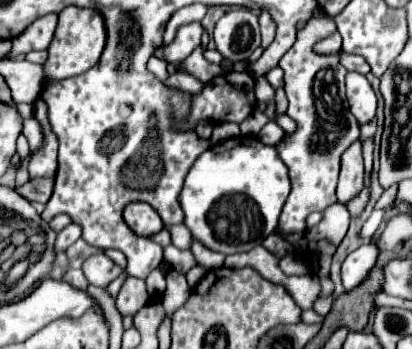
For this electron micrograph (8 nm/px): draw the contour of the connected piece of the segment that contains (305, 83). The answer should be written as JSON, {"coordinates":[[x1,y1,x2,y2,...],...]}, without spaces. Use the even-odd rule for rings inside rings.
{"coordinates":[[331,16,311,18,309,36,297,36,297,42,279,62,279,66,285,70,285,92,289,98,287,114,297,122,297,130,283,136,283,140,275,146,281,160,289,166,291,176,291,194,283,206,279,222,279,232,285,234,303,234,307,228,307,216,311,212,325,210,337,200,335,188,339,178,341,154,349,148,349,144,359,140,359,122,351,114,345,98,347,70,339,64,337,54,321,56,313,52,313,44,333,32,335,24]]}

